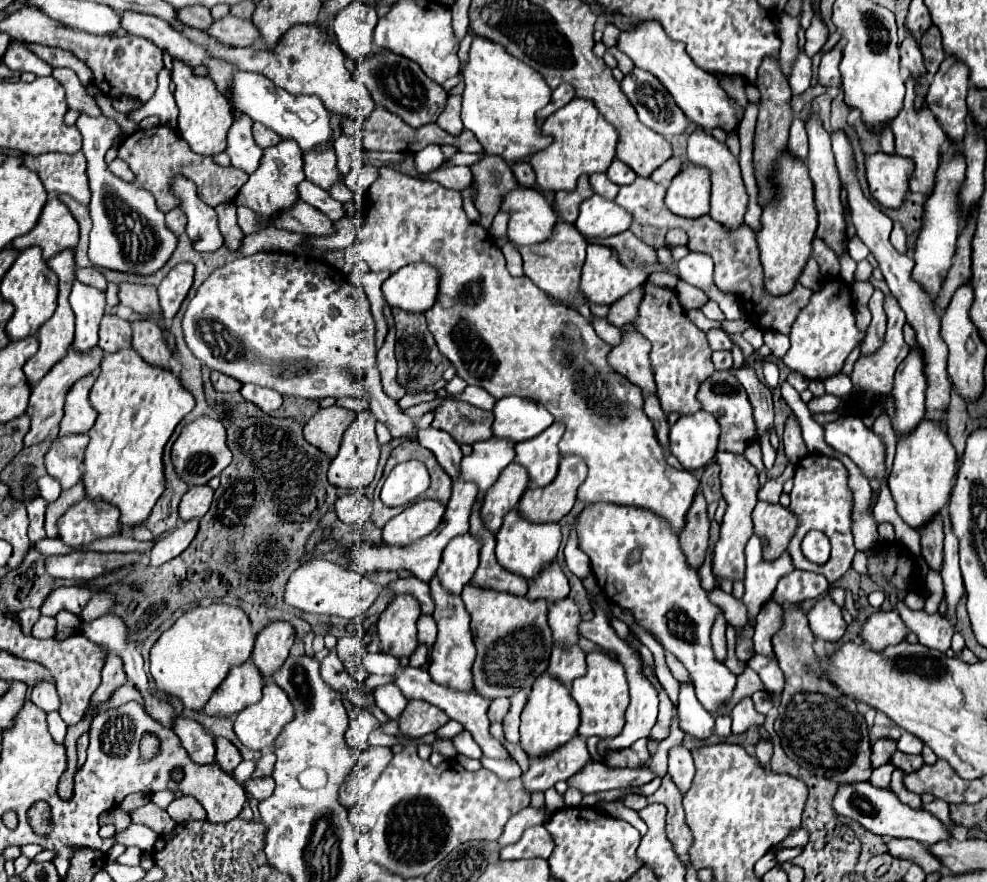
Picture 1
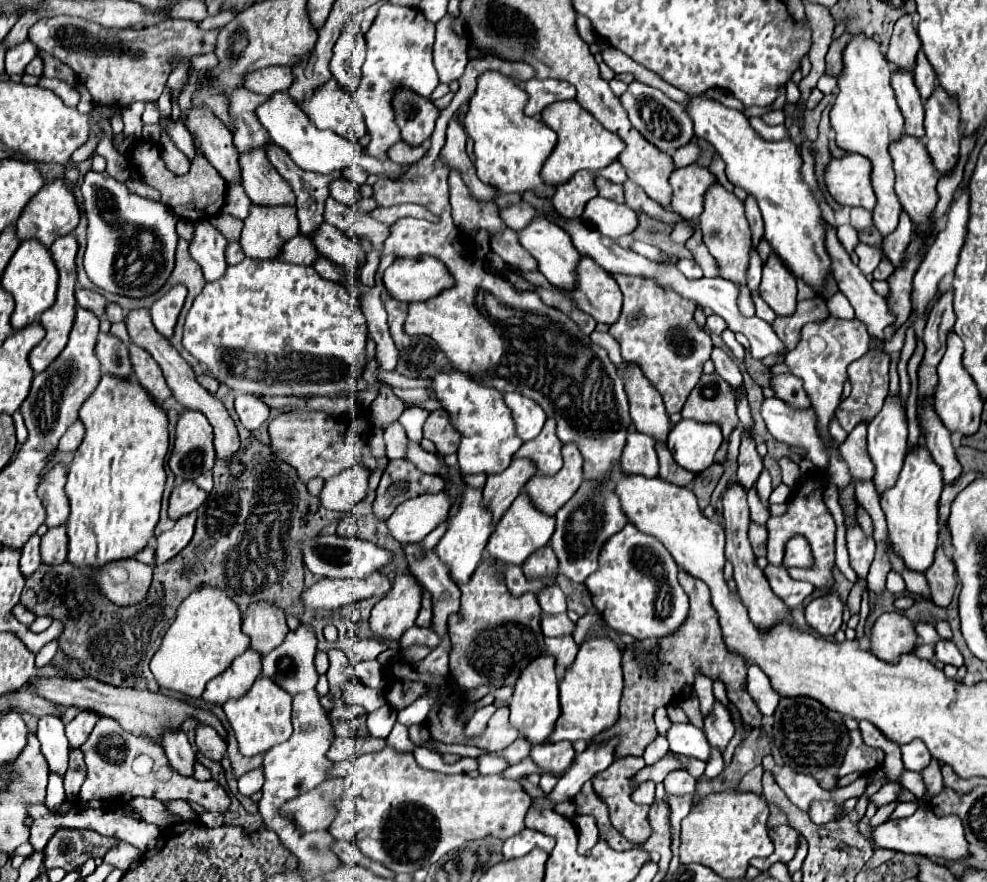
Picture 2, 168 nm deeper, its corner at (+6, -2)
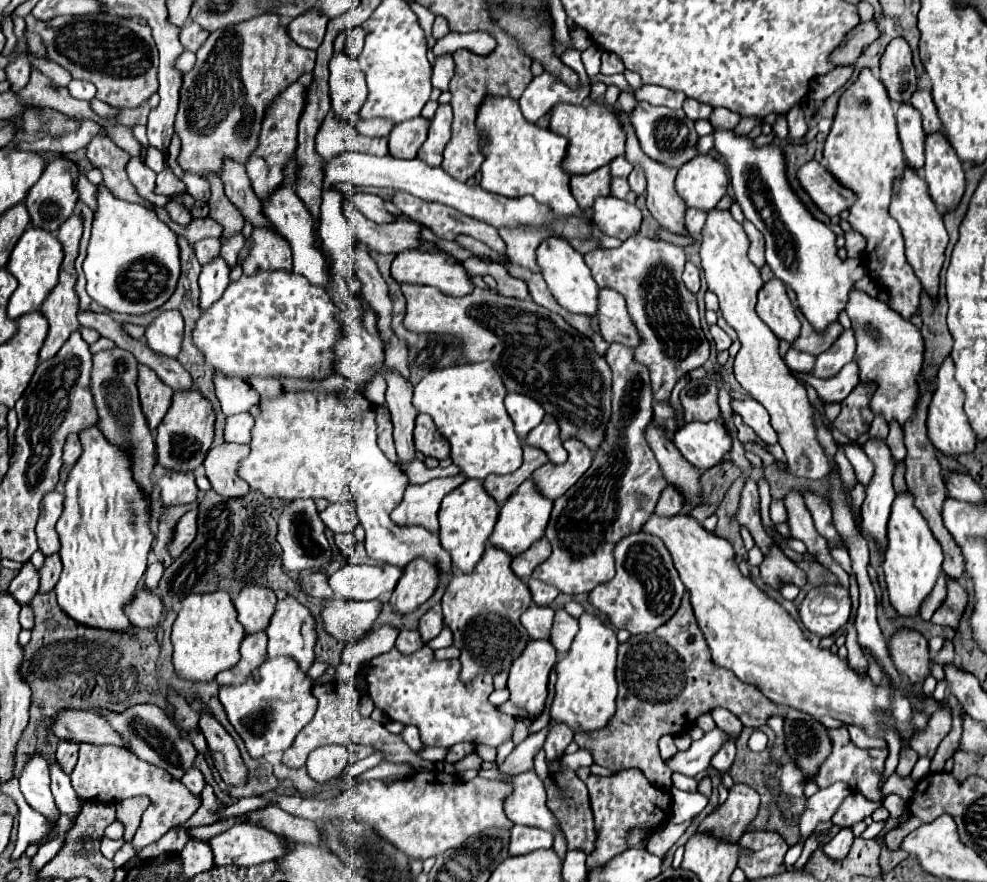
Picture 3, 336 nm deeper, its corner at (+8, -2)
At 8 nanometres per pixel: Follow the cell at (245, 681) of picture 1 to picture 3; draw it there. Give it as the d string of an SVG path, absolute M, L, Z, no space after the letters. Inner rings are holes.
M257 632L257 634L247 634L245 640L241 642L241 660L229 668L223 670L215 676L215 680L223 686L223 684L235 684L235 682L245 682L245 678L257 668L261 666L261 662L265 662L267 658L267 634L265 632Z

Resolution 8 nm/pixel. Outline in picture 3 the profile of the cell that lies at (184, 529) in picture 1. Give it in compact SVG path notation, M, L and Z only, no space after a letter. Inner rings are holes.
M189 510L177 524L175 540L171 544L171 556L181 556L181 552L195 540L197 536L197 510Z

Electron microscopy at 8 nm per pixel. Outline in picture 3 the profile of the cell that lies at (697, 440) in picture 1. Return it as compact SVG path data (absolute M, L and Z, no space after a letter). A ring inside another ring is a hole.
M711 420L707 424L703 422L691 422L691 424L683 424L677 434L675 434L675 446L677 450L683 454L683 458L693 464L699 470L707 470L715 464L719 464L723 460L723 456L731 450L731 434L725 428L725 424L719 420Z

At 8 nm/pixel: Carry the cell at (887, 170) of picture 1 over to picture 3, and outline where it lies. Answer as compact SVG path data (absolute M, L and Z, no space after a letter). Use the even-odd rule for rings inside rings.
M815 160L803 164L797 170L797 180L809 194L811 202L827 216L837 216L853 202L853 194L849 194L849 190L845 190L843 186L837 186L837 182L829 178L827 170Z

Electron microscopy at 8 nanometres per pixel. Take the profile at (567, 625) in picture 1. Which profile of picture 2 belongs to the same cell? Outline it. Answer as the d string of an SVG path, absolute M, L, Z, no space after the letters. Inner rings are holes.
M549 586L549 588L543 588L537 596L539 600L539 606L545 614L563 614L567 612L567 602L565 602L565 594L561 592L561 588L555 586Z

